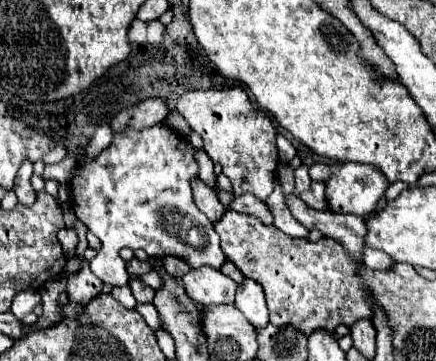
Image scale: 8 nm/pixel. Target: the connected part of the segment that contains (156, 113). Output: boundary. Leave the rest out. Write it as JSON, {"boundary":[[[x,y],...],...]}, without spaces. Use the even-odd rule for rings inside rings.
{"boundary":[[[160,97],[144,99],[140,103],[136,103],[134,107],[120,111],[112,119],[112,129],[114,129],[114,133],[120,133],[120,131],[124,131],[124,127],[134,127],[134,129],[154,127],[156,123],[162,123],[166,119],[166,113],[168,113],[166,99],[160,99]]]}

